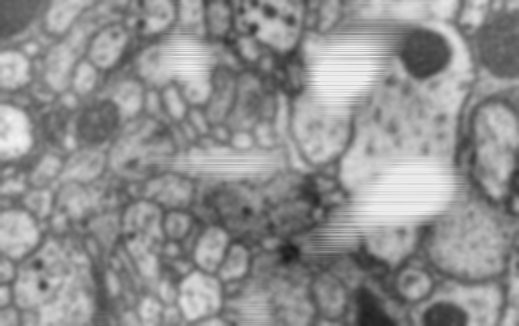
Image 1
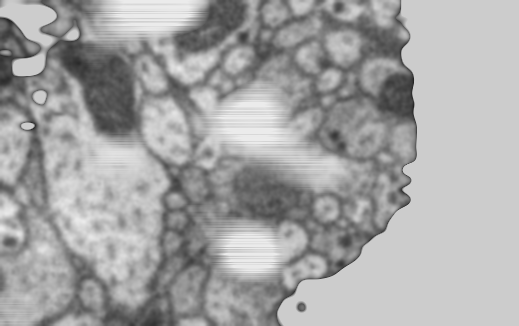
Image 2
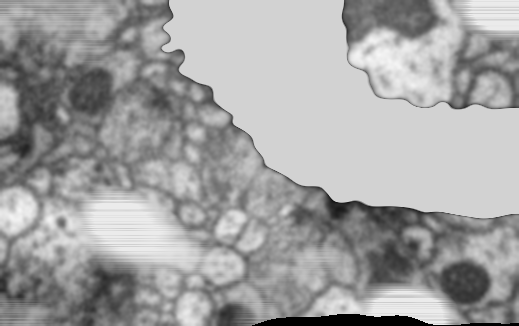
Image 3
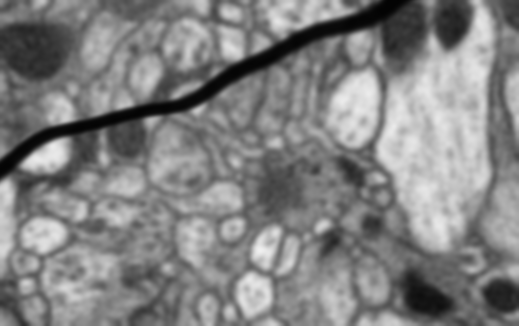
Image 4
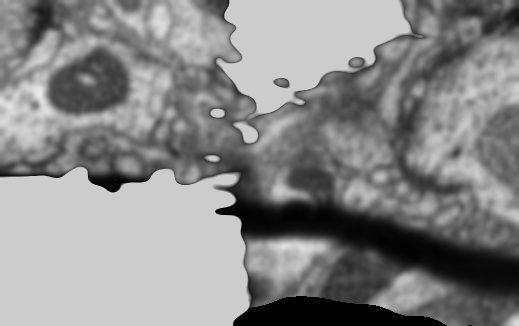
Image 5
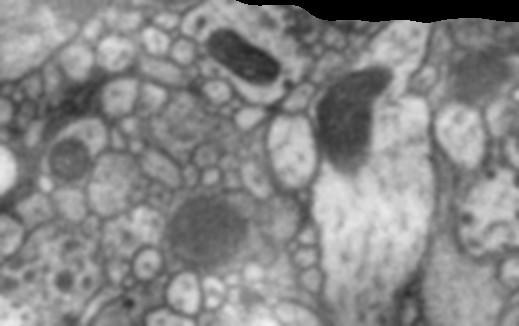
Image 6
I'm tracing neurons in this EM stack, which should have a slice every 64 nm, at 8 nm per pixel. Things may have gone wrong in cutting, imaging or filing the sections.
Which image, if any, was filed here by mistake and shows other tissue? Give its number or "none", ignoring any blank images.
5

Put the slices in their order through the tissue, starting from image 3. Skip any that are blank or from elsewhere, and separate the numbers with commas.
3, 1, 4, 2, 6

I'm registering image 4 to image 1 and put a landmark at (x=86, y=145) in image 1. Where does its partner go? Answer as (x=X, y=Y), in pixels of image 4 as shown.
(x=120, y=158)

